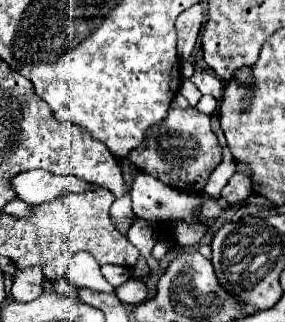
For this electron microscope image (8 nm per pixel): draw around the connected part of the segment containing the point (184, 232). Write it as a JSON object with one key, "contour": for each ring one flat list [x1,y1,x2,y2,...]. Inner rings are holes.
{"contour":[[178,222,172,228,172,234,174,234,176,242,182,244,182,246,196,246,196,244,200,244,204,232,206,232,206,226,188,226,188,224,182,224,182,222]]}

